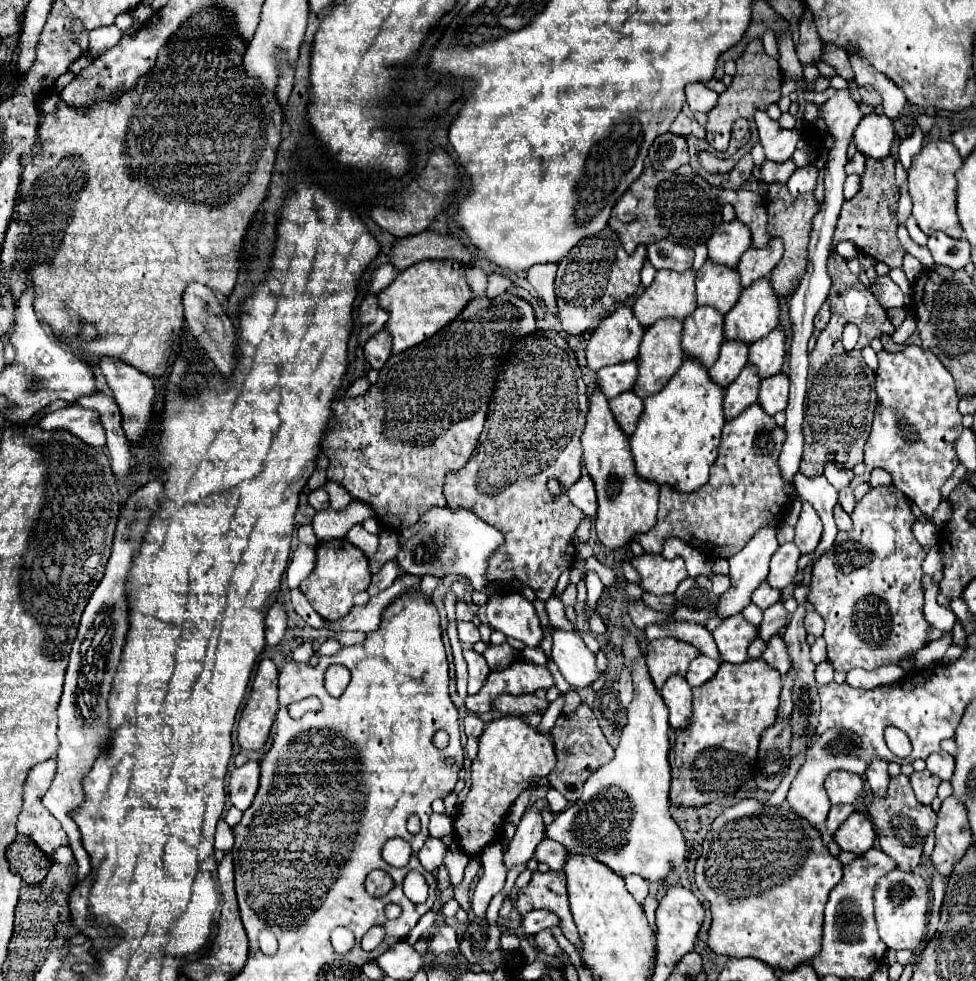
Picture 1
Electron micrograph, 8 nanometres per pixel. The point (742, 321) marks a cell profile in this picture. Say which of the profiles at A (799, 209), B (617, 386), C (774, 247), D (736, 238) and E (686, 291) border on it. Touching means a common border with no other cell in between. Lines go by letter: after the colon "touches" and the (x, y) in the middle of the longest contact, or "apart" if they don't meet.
A: touches (773, 290)
B: apart
C: touches (754, 282)
D: apart
E: apart

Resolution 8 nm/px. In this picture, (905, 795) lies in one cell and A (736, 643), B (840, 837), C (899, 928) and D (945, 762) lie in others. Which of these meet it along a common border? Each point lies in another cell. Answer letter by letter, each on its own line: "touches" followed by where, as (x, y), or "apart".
A: apart
B: touches (873, 827)
C: touches (904, 870)
D: apart

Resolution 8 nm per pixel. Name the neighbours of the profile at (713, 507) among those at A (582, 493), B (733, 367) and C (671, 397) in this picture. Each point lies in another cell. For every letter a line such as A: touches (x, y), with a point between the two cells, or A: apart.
A: apart
B: apart
C: touches (709, 469)

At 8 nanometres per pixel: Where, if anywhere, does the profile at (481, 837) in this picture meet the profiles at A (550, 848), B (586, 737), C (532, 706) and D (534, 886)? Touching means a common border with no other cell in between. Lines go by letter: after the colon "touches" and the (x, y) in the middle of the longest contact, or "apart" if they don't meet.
A: apart
B: touches (554, 754)
C: touches (515, 715)
D: apart

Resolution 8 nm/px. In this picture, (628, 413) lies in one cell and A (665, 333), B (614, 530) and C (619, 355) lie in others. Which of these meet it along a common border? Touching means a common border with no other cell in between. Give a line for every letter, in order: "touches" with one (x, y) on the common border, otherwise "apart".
A: touches (636, 395)
B: touches (615, 420)
C: apart

